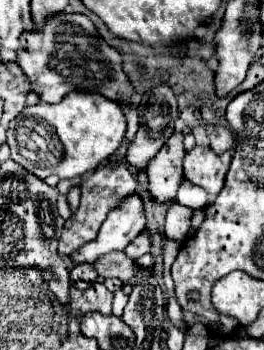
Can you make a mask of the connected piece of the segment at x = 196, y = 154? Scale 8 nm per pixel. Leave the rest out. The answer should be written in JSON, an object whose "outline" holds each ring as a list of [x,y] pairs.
{"outline":[[[196,146],[184,158],[184,178],[192,184],[204,188],[208,194],[220,194],[224,186],[224,176],[228,172],[232,160],[232,152],[214,154],[212,148]]]}

